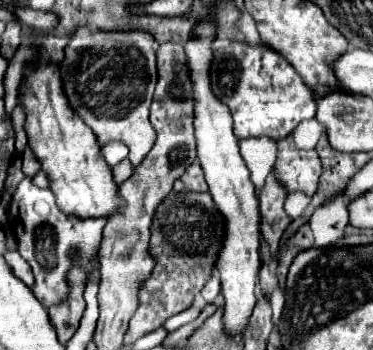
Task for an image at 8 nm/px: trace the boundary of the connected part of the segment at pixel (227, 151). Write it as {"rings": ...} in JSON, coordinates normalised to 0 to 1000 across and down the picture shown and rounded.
{"rings":[[[568,57],[531,63],[520,80],[520,109],[499,120],[499,160],[509,183],[509,217],[520,229],[520,377],[531,451],[542,463],[542,486],[552,497],[552,520],[563,531],[563,554],[584,600],[606,617],[606,697],[595,709],[595,731],[584,731],[584,783],[595,800],[595,840],[606,857],[601,874],[601,931],[611,949],[654,949],[665,903],[686,869],[681,817],[686,783],[697,771],[697,606],[692,571],[681,560],[681,531],[670,520],[670,491],[643,446],[638,394],[622,377],[617,314],[606,314],[584,280],[574,280],[563,257],[563,177],[568,177],[568,131],[563,120],[579,103],[579,74]]]}

